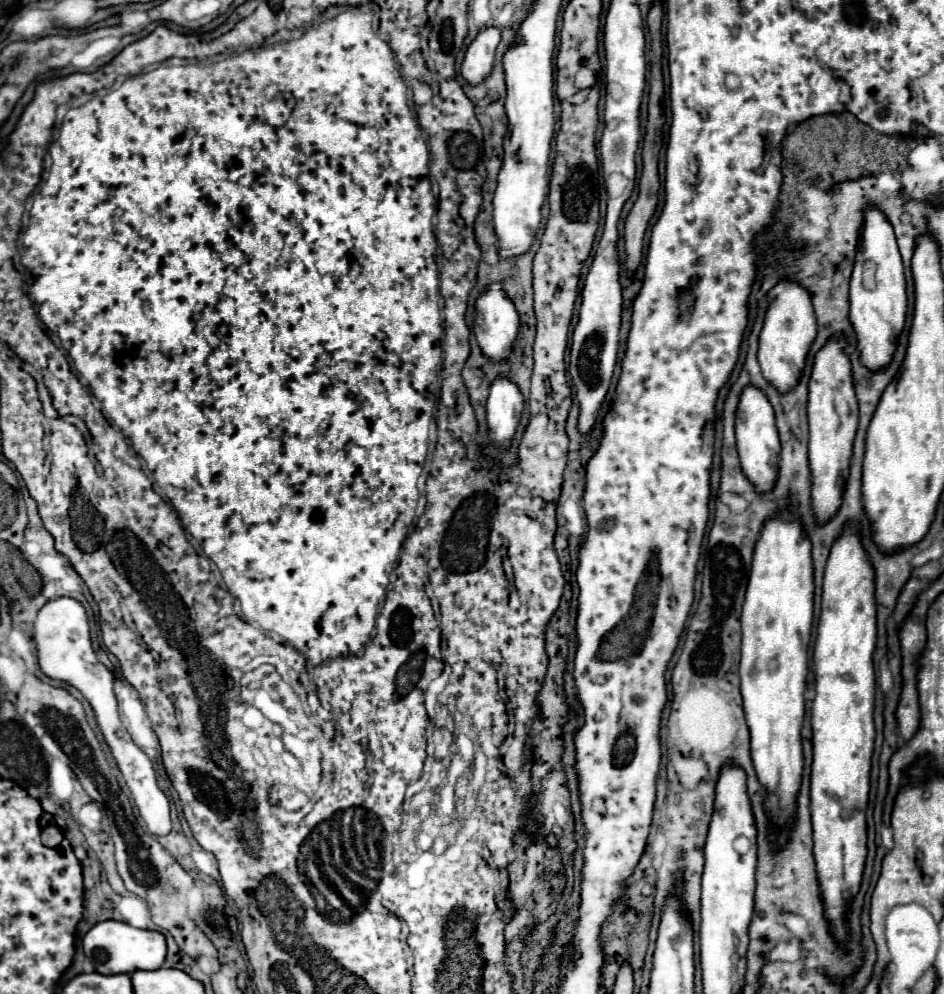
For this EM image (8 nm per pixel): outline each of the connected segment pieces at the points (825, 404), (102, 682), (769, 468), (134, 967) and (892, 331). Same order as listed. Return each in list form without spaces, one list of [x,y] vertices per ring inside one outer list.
[[[831,337],[819,353],[815,353],[809,377],[809,467],[813,477],[813,509],[819,523],[829,521],[841,505],[841,495],[849,475],[849,459],[857,431],[857,401],[851,381],[851,359],[843,353],[843,341]]]
[[[59,597],[49,601],[35,619],[35,645],[37,645],[37,659],[41,671],[49,679],[65,681],[73,687],[77,687],[83,697],[91,703],[97,725],[105,737],[105,743],[109,745],[113,759],[117,767],[121,769],[125,783],[131,791],[131,797],[139,809],[139,815],[143,817],[149,833],[153,835],[167,835],[171,831],[171,819],[169,819],[169,801],[163,791],[159,791],[155,781],[155,769],[151,759],[133,743],[129,733],[119,721],[117,713],[117,699],[113,693],[113,675],[111,671],[97,659],[91,637],[89,637],[89,623],[85,607],[69,597]]]
[[[747,385],[741,391],[735,433],[737,433],[737,451],[739,451],[743,473],[755,485],[757,491],[761,491],[761,493],[769,491],[775,483],[781,445],[779,445],[779,435],[777,435],[777,427],[775,427],[775,413],[771,409],[771,403],[767,401],[767,395],[761,389],[755,389],[755,385]]]
[[[101,921],[89,929],[83,937],[83,949],[87,959],[95,965],[95,971],[101,975],[115,975],[115,973],[133,973],[133,971],[153,971],[159,969],[165,961],[167,945],[165,937],[159,931],[143,931],[135,929],[121,921]]]
[[[867,205],[863,209],[863,227],[859,249],[855,255],[853,275],[851,275],[851,323],[857,331],[857,349],[861,351],[861,359],[869,369],[883,369],[895,351],[897,335],[905,325],[907,313],[907,295],[905,295],[905,277],[901,253],[897,247],[897,239],[893,233],[893,225],[887,215],[877,205]]]

